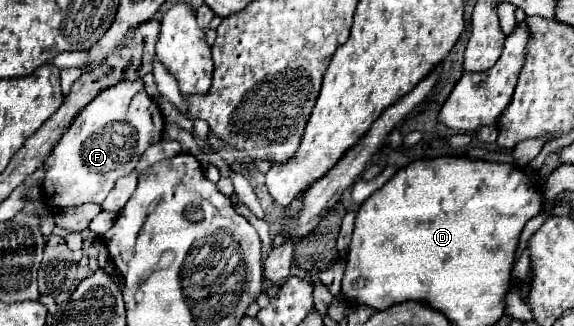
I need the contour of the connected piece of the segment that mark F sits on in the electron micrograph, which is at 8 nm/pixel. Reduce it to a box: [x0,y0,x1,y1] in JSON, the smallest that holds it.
[42,82,164,208]

